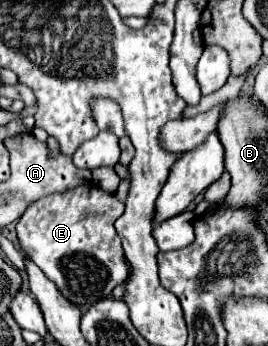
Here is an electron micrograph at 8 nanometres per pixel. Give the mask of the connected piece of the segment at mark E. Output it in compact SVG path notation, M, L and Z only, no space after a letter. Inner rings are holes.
M94 183L42 197L32 203L16 223L20 251L56 283L68 301L74 305L92 305L128 277L120 237L114 229L122 213L124 203Z

